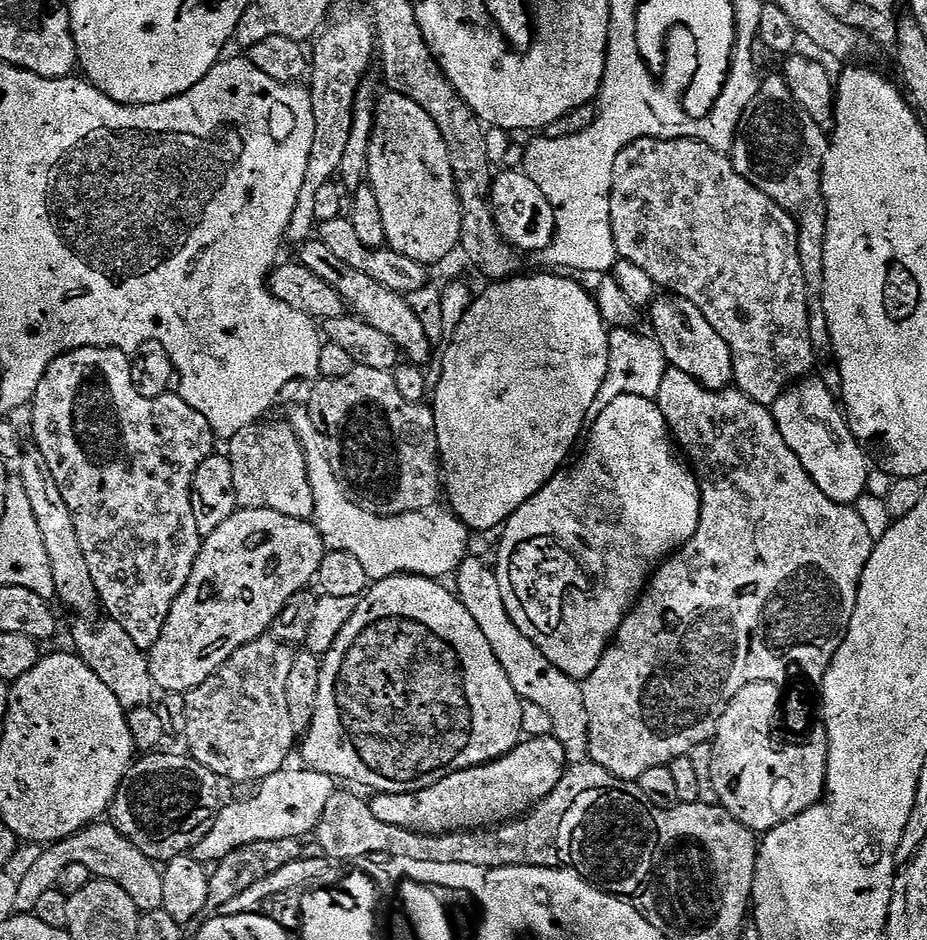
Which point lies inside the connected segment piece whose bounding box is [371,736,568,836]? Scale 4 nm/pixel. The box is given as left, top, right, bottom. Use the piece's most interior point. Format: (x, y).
(479, 798)

